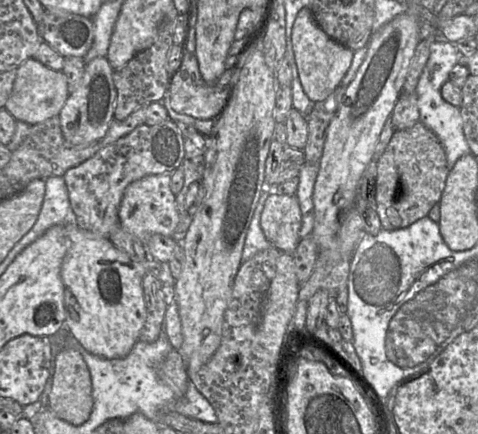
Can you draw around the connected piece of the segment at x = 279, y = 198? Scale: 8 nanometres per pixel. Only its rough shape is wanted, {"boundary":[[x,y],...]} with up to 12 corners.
{"boundary":[[271,193],[260,225],[274,247],[293,254],[301,240],[296,195]]}

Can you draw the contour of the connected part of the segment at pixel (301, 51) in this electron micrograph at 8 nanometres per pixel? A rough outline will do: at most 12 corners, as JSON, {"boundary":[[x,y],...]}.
{"boundary":[[309,7],[291,39],[312,102],[341,83],[354,51],[331,39]]}

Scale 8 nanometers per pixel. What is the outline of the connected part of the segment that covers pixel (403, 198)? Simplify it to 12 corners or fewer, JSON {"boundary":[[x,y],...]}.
{"boundary":[[423,123],[395,130],[377,163],[382,228],[439,203],[449,167]]}

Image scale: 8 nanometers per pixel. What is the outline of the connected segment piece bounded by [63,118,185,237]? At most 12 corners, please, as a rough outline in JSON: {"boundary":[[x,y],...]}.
{"boundary":[[170,118],[142,124],[63,179],[77,226],[108,237],[127,186],[185,156]]}

